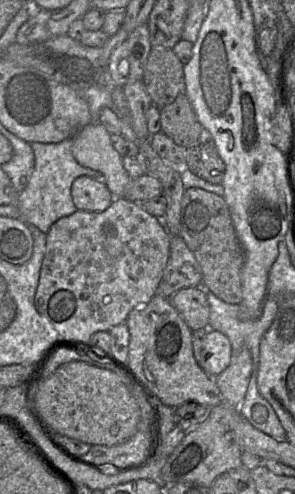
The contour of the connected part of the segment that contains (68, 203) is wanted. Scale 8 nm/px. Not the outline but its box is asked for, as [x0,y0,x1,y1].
[16,137,103,234]

